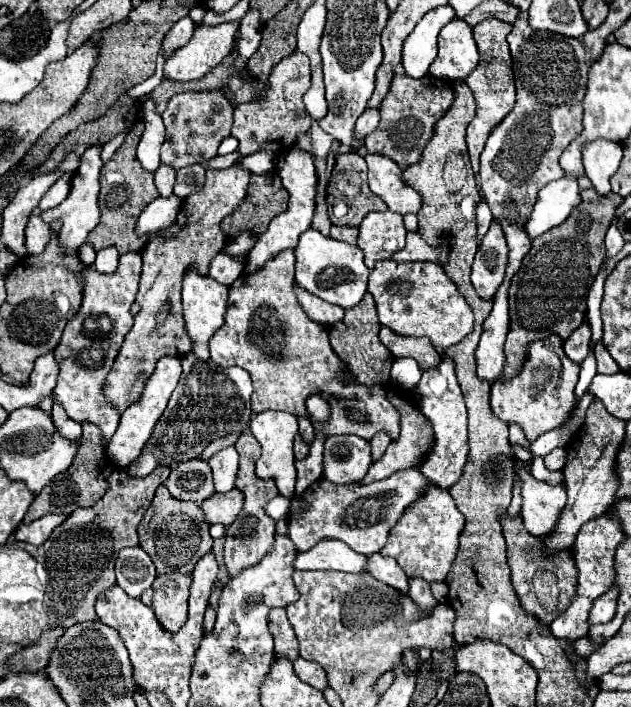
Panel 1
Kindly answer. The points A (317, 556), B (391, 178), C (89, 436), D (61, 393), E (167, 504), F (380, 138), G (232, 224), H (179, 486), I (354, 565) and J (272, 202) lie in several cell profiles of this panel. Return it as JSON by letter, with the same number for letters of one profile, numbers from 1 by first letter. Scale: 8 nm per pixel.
{"A":1,"B":2,"C":3,"D":4,"E":5,"F":6,"G":7,"H":8,"I":1,"J":7}

